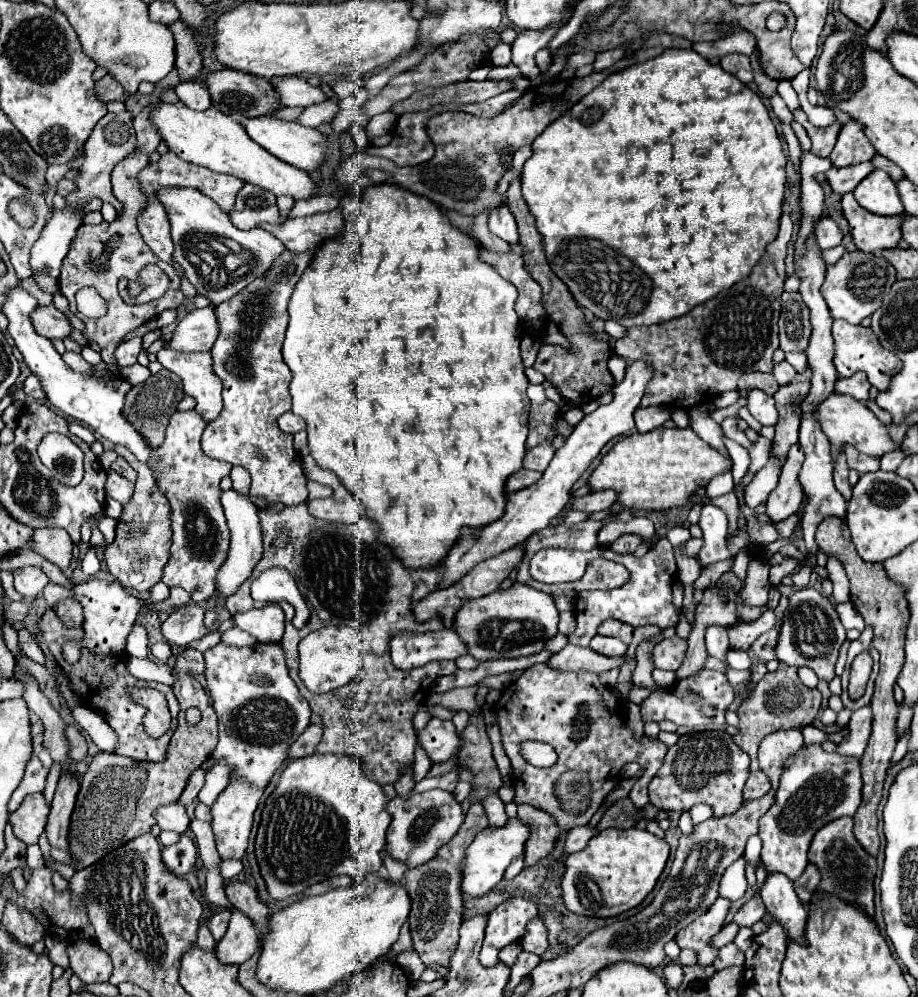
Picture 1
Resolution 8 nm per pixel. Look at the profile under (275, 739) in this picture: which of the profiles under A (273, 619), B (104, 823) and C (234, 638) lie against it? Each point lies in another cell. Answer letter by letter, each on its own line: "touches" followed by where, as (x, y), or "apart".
A: touches (269, 642)
B: touches (217, 722)
C: touches (239, 646)

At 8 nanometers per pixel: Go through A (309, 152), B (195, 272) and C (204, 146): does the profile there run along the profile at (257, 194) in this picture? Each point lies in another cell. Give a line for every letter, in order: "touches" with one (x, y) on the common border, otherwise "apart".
A: apart
B: touches (238, 227)
C: touches (261, 187)

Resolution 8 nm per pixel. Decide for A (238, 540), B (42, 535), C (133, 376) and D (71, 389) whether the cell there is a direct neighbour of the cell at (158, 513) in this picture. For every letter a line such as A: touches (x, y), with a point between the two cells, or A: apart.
A: apart
B: apart
C: apart
D: touches (135, 456)

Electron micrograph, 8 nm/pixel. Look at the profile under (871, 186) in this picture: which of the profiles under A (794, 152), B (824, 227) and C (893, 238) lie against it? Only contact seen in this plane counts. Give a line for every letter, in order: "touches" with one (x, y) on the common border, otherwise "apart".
A: apart
B: apart
C: touches (873, 212)

